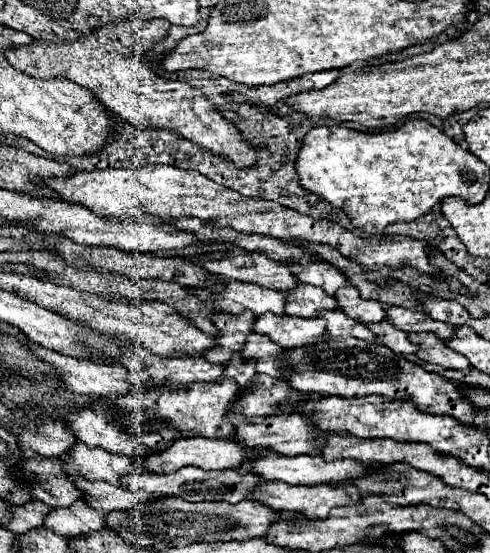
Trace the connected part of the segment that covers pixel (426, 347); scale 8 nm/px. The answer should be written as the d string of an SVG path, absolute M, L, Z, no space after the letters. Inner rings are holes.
M421 332L421 334L411 334L413 342L417 342L421 346L421 350L417 350L417 356L425 362L431 362L431 364L439 364L443 368L453 368L453 370L459 370L463 374L471 372L471 364L465 356L457 354L455 350L451 350L447 346L445 340L437 338L435 334L429 334L429 332Z

